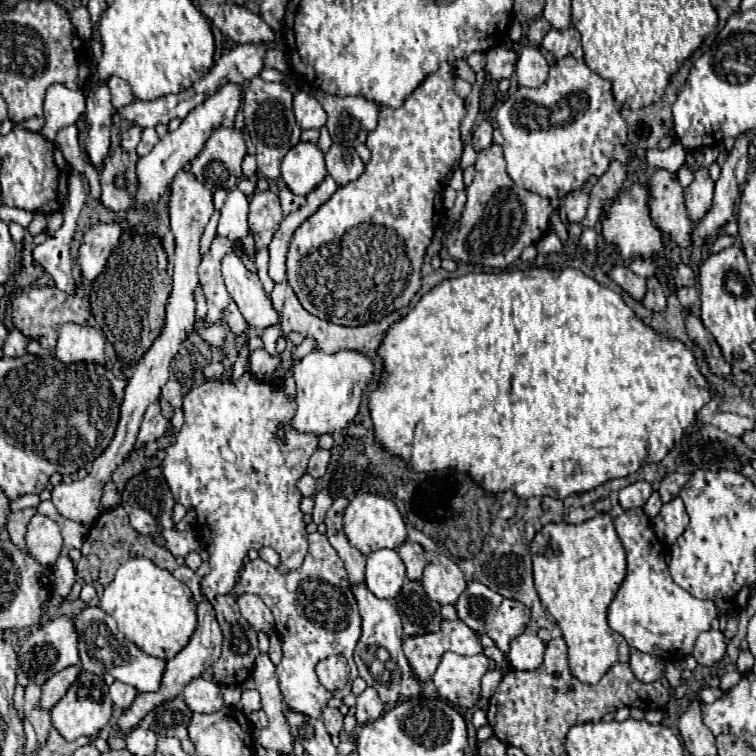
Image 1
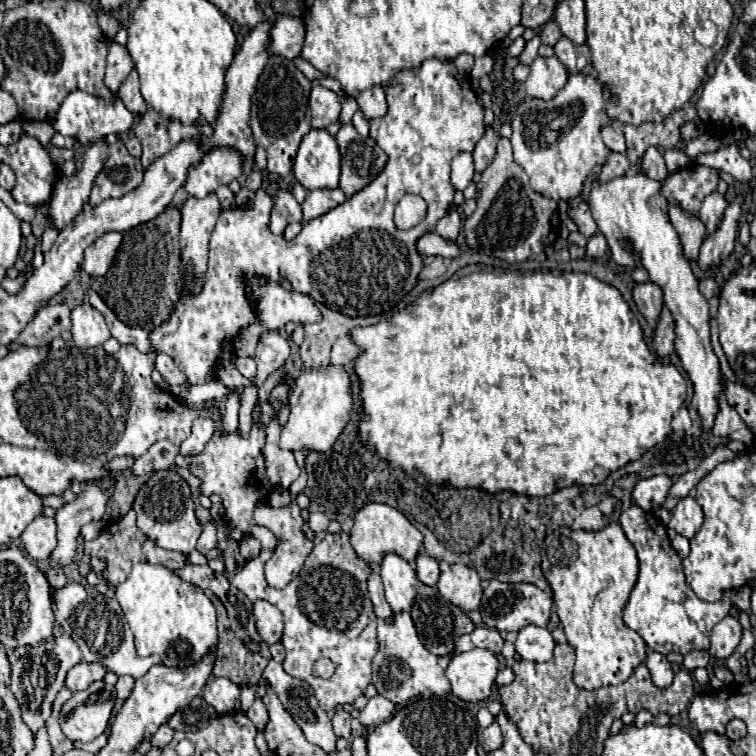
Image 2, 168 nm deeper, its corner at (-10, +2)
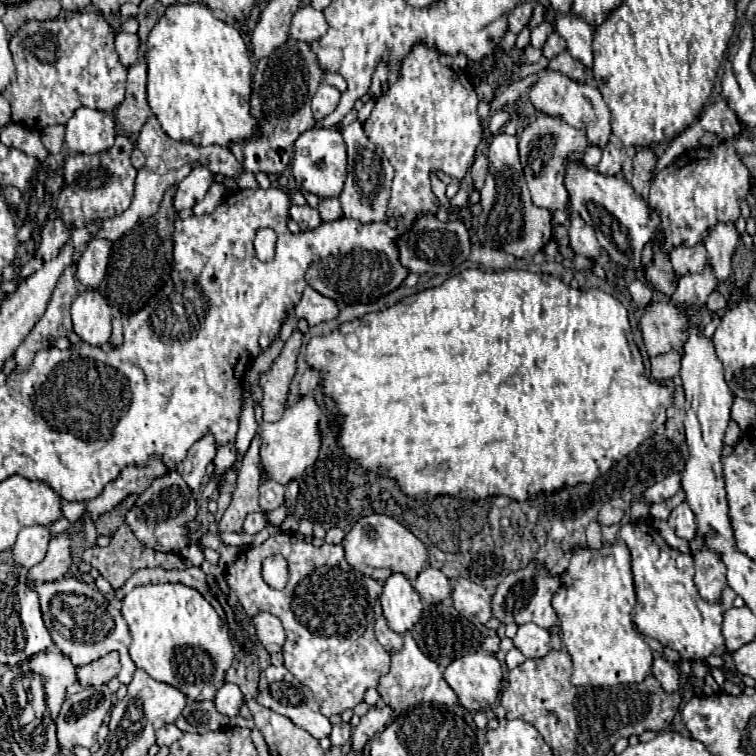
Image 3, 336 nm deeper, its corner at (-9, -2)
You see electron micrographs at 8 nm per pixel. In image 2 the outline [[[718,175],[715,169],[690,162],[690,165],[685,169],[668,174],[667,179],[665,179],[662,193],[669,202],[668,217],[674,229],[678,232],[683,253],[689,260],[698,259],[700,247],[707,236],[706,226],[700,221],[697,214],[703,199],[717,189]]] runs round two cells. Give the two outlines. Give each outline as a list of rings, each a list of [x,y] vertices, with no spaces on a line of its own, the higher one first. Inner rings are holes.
[[[690,162],[690,165],[685,169],[668,174],[667,179],[665,179],[662,193],[669,203],[677,203],[677,206],[680,206],[681,210],[688,211],[688,214],[697,215],[700,210],[700,206],[703,203],[703,199],[705,199],[708,194],[711,194],[712,191],[717,189],[719,182],[718,175],[719,174],[715,169],[702,165],[695,165]]]
[[[669,203],[667,213],[670,223],[678,232],[685,257],[697,260],[702,242],[707,236],[706,226],[697,215],[681,210],[677,203]]]

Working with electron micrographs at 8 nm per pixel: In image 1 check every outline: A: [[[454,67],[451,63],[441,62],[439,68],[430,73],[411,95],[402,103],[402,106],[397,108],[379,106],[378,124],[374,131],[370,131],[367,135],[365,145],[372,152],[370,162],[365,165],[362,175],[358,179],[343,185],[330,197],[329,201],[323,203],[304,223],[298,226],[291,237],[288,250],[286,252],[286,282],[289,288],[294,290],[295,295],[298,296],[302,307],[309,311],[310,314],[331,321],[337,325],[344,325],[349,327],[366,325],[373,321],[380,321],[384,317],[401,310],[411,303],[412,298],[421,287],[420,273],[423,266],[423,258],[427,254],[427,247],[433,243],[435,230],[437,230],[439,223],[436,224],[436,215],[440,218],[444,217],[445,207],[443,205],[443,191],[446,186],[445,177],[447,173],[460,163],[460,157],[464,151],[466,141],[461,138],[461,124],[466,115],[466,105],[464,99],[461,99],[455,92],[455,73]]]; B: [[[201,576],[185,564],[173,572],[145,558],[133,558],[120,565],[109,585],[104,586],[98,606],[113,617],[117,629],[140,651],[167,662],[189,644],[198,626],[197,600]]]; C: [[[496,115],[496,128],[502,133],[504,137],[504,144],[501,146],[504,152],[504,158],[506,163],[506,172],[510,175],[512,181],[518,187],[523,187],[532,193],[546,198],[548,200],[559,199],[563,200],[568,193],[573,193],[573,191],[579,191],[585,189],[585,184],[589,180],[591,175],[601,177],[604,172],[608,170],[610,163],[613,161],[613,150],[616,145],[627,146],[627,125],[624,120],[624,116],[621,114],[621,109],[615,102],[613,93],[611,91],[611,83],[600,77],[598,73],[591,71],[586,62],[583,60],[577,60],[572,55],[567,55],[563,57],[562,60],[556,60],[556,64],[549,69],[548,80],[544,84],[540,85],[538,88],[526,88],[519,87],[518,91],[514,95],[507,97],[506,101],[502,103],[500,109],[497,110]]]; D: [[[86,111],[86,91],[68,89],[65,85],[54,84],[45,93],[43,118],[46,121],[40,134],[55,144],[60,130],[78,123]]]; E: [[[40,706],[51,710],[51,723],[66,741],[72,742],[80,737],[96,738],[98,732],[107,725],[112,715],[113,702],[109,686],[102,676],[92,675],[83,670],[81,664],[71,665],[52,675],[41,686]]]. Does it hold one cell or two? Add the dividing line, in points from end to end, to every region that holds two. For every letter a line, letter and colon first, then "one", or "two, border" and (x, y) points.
A: one
B: two, border (172, 572), (189, 589), (196, 600)
C: one
D: one
E: two, border (82, 669), (67, 689), (51, 709)

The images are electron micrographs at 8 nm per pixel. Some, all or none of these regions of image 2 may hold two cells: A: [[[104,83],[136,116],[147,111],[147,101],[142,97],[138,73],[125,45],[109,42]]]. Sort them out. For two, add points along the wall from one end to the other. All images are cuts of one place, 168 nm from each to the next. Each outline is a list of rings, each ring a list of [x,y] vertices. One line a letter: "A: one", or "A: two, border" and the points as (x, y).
A: two, border (134, 70), (125, 77), (117, 93)

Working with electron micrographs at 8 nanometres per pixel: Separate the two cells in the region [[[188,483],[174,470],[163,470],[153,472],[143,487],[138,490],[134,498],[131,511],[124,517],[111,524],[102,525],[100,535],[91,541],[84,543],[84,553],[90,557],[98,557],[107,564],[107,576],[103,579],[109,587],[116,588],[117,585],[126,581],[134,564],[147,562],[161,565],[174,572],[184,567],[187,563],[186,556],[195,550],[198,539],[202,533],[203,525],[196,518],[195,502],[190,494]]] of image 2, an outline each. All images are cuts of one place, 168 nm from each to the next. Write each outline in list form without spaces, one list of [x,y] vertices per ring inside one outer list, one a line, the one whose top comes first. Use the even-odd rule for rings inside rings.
[[[174,470],[153,472],[143,487],[138,490],[131,510],[137,516],[140,531],[154,541],[159,548],[176,551],[186,556],[195,550],[203,525],[196,518],[195,502],[188,483]]]
[[[131,510],[111,524],[102,525],[100,535],[91,541],[84,543],[84,553],[90,557],[98,557],[107,564],[107,576],[103,579],[109,587],[116,588],[117,585],[126,581],[130,570],[134,564],[147,562],[154,565],[161,565],[174,572],[178,568],[184,567],[187,563],[186,555],[159,548],[154,541],[146,537],[137,525],[137,516],[135,511]]]

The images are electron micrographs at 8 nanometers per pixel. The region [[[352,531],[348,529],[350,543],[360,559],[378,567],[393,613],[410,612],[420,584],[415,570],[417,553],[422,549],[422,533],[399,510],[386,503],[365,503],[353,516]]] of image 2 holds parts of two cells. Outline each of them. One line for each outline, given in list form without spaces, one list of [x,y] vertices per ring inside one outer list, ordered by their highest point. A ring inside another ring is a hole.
[[[365,503],[353,516],[352,531],[348,529],[350,543],[360,559],[373,565],[380,566],[382,558],[388,553],[396,553],[406,559],[408,563],[415,564],[417,553],[422,549],[424,537],[422,533],[399,510],[386,503]]]
[[[388,553],[378,566],[388,601],[393,613],[410,612],[420,584],[415,566],[396,553]]]

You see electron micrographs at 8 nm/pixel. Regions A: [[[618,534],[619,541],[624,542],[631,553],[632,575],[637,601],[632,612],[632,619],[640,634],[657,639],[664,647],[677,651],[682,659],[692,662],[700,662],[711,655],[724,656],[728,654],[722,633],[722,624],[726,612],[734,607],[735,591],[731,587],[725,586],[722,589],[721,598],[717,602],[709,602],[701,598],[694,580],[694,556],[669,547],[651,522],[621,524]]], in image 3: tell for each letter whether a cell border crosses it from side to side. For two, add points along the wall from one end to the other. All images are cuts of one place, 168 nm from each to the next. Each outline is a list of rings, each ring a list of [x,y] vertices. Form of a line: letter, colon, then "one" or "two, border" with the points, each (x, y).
A: one

